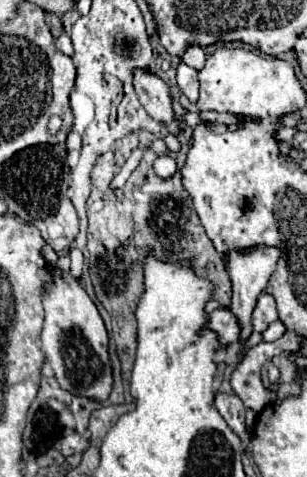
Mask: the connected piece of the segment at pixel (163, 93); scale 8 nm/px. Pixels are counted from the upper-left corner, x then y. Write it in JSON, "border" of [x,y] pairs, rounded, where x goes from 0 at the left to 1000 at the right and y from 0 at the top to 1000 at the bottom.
{"border":[[[466,143],[433,147],[433,180],[479,239],[511,256],[531,256],[544,277],[577,281],[583,256],[570,252],[570,239],[557,226],[564,210],[550,201],[550,180],[511,155],[479,151]]]}

